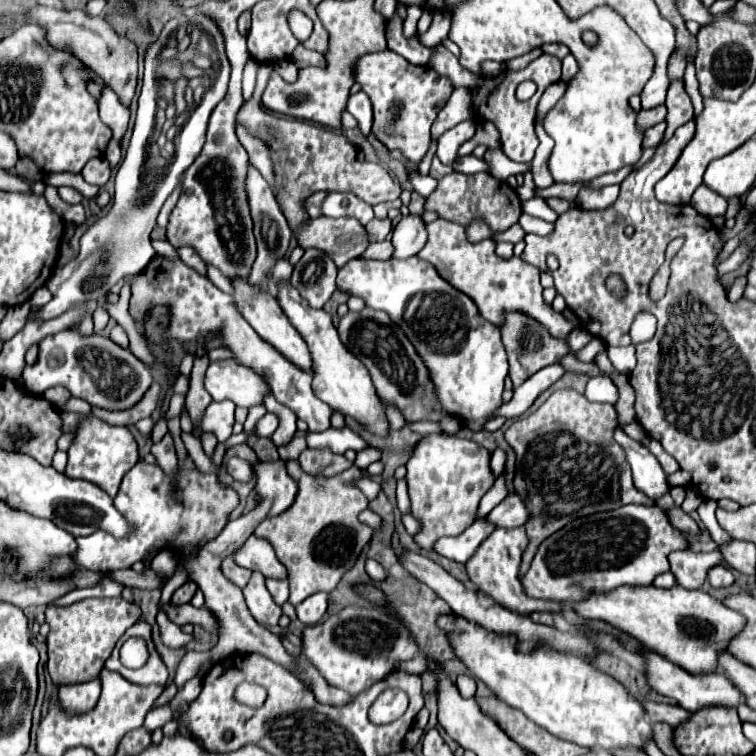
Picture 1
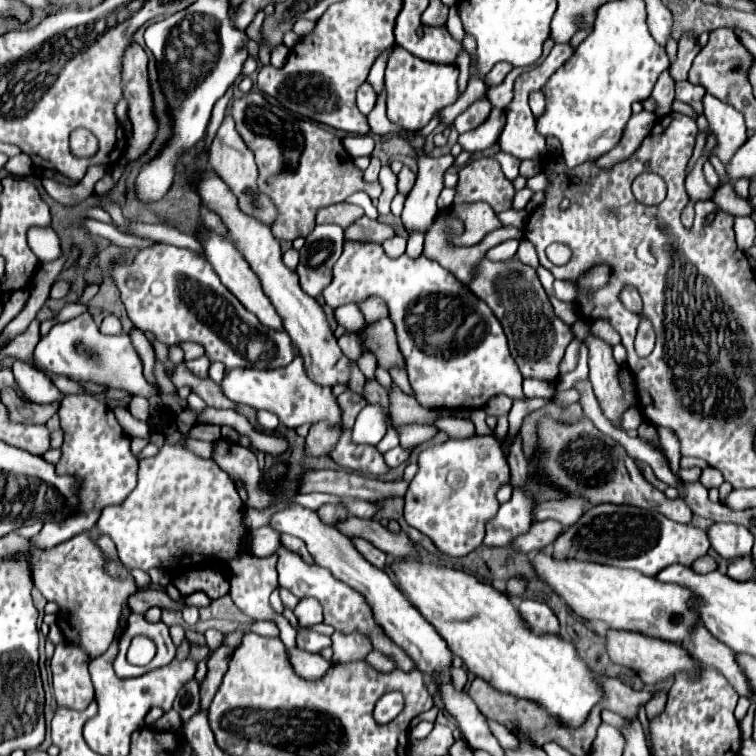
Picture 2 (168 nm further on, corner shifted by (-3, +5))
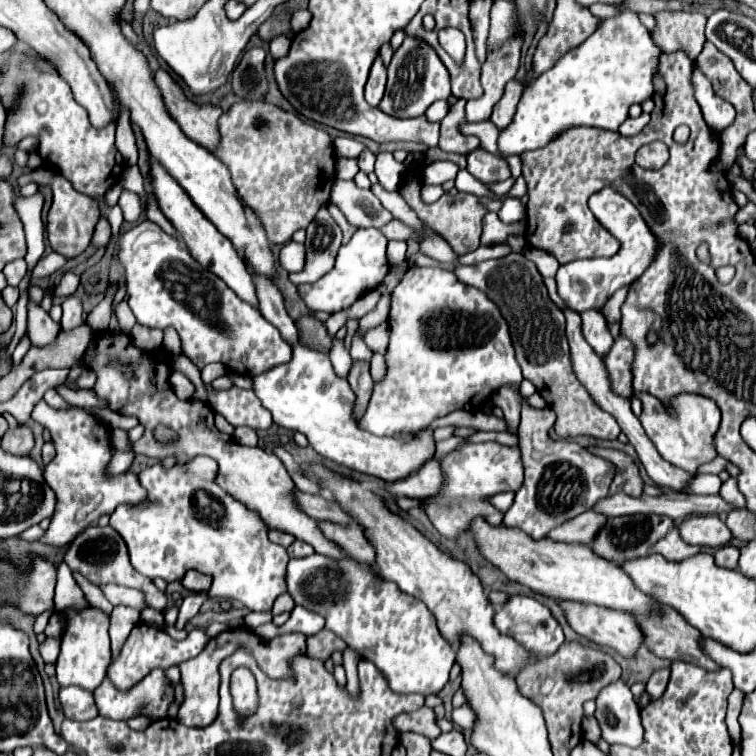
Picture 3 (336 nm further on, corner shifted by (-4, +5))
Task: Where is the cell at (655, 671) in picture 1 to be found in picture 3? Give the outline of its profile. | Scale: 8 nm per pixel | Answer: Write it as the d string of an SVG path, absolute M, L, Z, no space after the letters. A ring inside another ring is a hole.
M559 602L561 608L565 610L565 616L567 616L567 622L571 624L571 628L585 636L587 640L599 644L599 646L607 646L607 648L613 648L619 656L623 658L635 658L637 656L637 650L643 646L643 640L645 640L645 634L639 626L639 622L631 616L631 614L625 614L625 612L619 612L619 610L609 610L609 608L601 608L601 606L585 606L585 604L579 604L579 602Z

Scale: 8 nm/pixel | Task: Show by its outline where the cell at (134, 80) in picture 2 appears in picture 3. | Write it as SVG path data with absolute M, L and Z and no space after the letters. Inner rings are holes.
M161 68L153 72L153 78L161 92L167 112L175 118L175 122L181 126L185 136L189 136L193 142L201 144L211 152L217 150L221 142L221 134L219 134L219 118L223 114L221 108L191 104L183 96L181 88L173 82L173 78Z

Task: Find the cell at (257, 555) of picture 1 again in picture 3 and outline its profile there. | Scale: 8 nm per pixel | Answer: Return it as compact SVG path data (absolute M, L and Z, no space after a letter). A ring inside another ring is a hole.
M321 554L295 558L289 560L287 564L287 590L293 596L295 604L301 604L311 612L321 614L325 618L325 628L333 630L347 646L359 650L359 654L363 654L361 658L371 660L387 676L389 688L393 692L397 694L419 692L429 696L429 694L437 694L449 682L449 672L455 662L455 654L449 642L439 634L433 614L429 614L429 610L423 606L421 600L403 594L393 582L381 580L377 584L371 566L353 560L335 562Z

